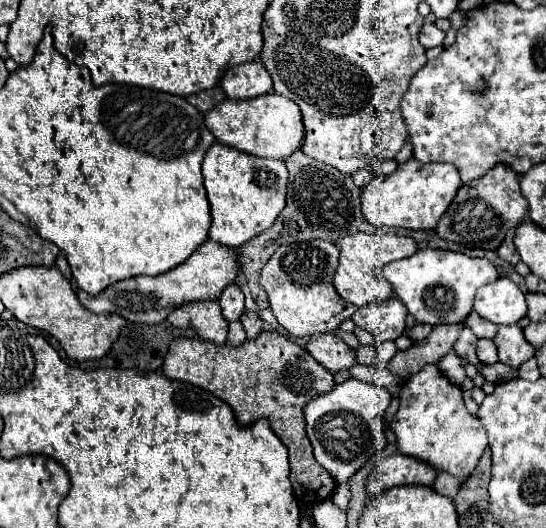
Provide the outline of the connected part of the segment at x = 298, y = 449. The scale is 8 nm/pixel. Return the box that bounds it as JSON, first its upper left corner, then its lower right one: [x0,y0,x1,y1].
[163,331,335,503]

